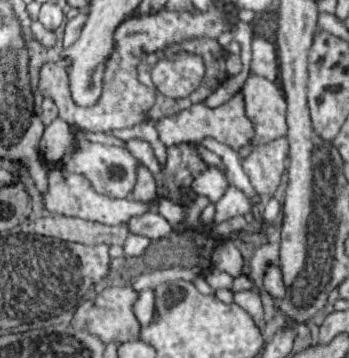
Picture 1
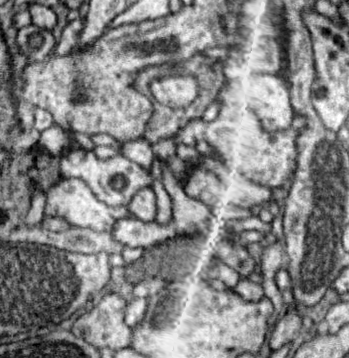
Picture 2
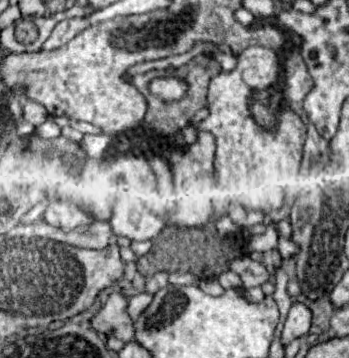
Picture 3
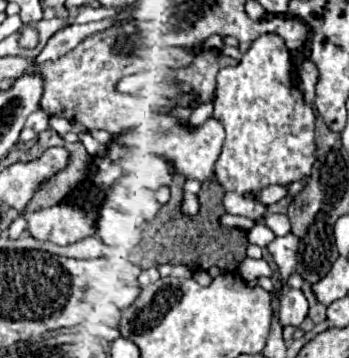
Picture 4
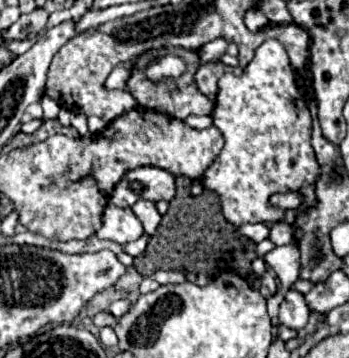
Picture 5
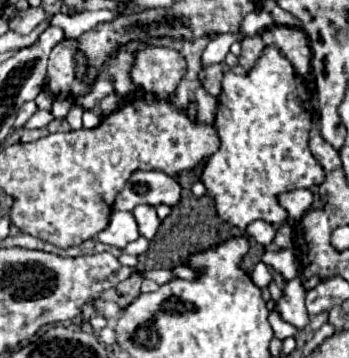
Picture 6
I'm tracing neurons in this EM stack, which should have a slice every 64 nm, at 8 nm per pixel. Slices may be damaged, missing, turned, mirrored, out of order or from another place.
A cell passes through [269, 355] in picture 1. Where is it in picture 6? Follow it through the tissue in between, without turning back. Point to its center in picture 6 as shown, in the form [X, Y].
[291, 307]

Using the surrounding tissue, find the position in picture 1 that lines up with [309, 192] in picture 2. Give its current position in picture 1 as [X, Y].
[307, 199]

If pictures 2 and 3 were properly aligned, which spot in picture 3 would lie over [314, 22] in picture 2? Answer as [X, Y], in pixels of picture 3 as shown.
[305, 29]

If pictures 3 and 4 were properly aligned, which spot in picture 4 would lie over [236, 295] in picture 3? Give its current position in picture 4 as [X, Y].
[230, 287]

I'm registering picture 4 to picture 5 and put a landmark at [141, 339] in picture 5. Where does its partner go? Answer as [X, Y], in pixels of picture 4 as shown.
[142, 331]

